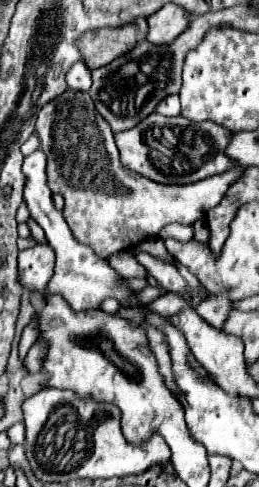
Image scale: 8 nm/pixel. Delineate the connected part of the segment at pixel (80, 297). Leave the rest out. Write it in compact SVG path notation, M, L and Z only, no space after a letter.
M35 151L29 157L25 157L23 161L23 175L25 175L25 195L23 201L27 203L27 209L31 213L31 219L37 221L37 225L45 231L49 245L53 247L53 251L57 253L57 263L55 263L55 275L51 279L51 285L43 291L43 297L47 295L61 295L69 307L73 311L87 311L87 309L95 309L99 307L99 303L105 297L115 297L117 301L121 301L123 305L135 307L131 303L127 303L135 293L131 289L127 289L121 281L117 271L105 261L99 259L95 253L91 253L89 247L83 247L83 243L77 243L61 215L61 211L55 209L53 199L51 199L51 191L47 187L47 175L45 175L45 155L43 151Z

